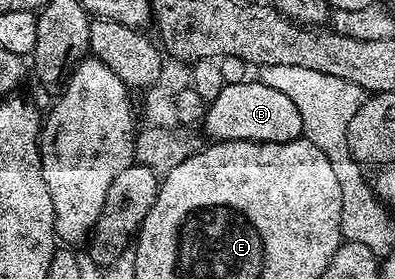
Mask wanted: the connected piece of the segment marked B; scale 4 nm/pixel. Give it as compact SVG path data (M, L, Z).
M241 81L224 83L208 105L208 114L204 116L203 130L208 130L208 139L212 141L254 141L255 143L285 143L303 136L302 113L298 113L298 105L278 89L259 81Z

